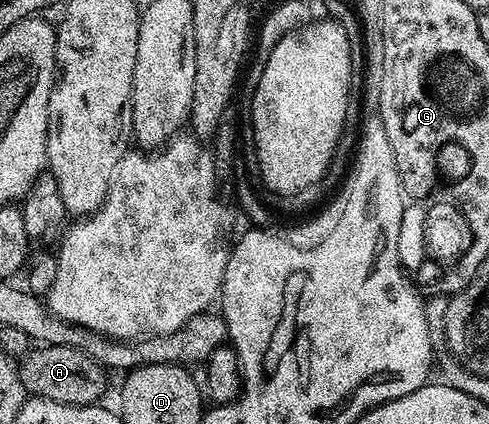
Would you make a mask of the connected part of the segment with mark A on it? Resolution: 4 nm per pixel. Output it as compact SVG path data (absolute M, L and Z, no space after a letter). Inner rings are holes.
M67 345L38 346L20 360L17 375L30 396L59 401L71 406L96 404L107 385L104 366L83 353L78 347Z

